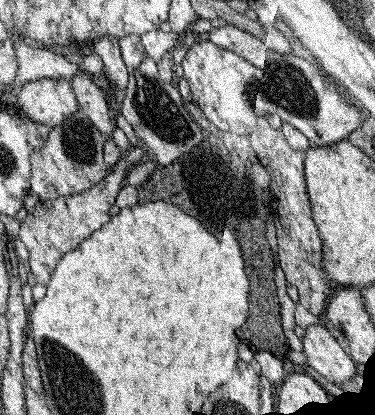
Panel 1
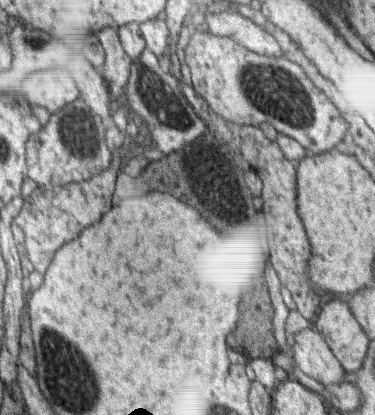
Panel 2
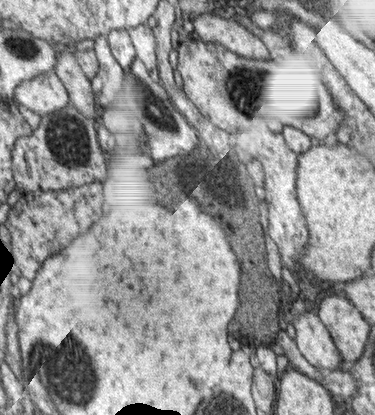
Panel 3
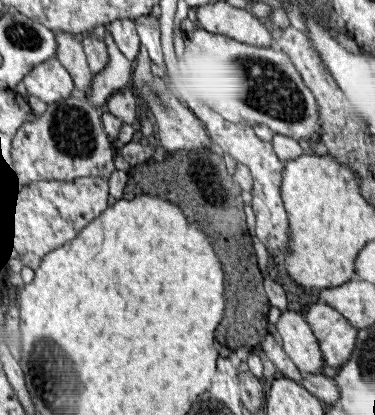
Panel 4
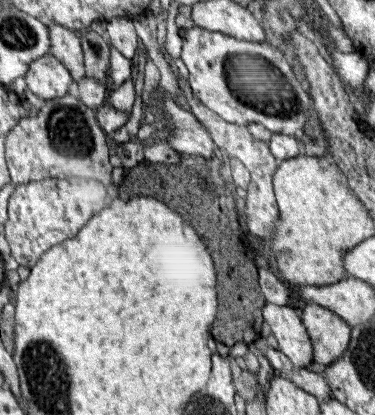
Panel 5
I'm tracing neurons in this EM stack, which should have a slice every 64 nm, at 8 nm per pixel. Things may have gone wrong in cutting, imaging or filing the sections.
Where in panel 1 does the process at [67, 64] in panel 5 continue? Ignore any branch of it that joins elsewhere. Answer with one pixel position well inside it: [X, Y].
[92, 103]

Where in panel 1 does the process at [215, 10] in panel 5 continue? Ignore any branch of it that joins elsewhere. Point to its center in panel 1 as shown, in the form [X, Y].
[254, 51]

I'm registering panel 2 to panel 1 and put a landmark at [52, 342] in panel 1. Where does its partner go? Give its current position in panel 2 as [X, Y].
[54, 332]

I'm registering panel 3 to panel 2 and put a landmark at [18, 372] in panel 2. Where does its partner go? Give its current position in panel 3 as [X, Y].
[11, 380]

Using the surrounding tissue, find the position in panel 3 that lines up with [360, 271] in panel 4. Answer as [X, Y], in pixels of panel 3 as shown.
[367, 263]

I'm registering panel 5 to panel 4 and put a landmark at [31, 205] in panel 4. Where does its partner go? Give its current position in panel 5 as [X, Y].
[31, 205]

